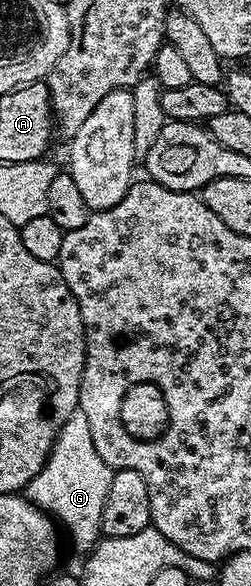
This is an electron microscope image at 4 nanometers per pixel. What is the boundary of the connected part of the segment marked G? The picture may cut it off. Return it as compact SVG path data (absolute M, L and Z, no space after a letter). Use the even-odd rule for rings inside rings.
M76 411L65 419L51 454L47 456L41 471L37 471L37 475L28 483L25 496L38 509L50 514L62 528L64 525L77 548L91 551L101 533L101 515L105 511L112 472L105 459L97 455L93 434L89 432L89 419Z

